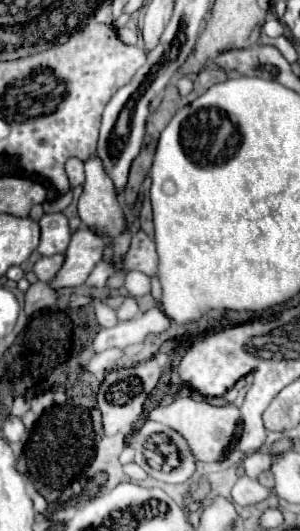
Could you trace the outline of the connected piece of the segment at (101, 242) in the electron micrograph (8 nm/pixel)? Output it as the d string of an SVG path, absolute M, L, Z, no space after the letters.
M89 227L77 229L65 251L65 263L49 285L55 289L83 285L89 273L95 269L95 265L105 259L105 249L111 245L111 237L101 237Z

